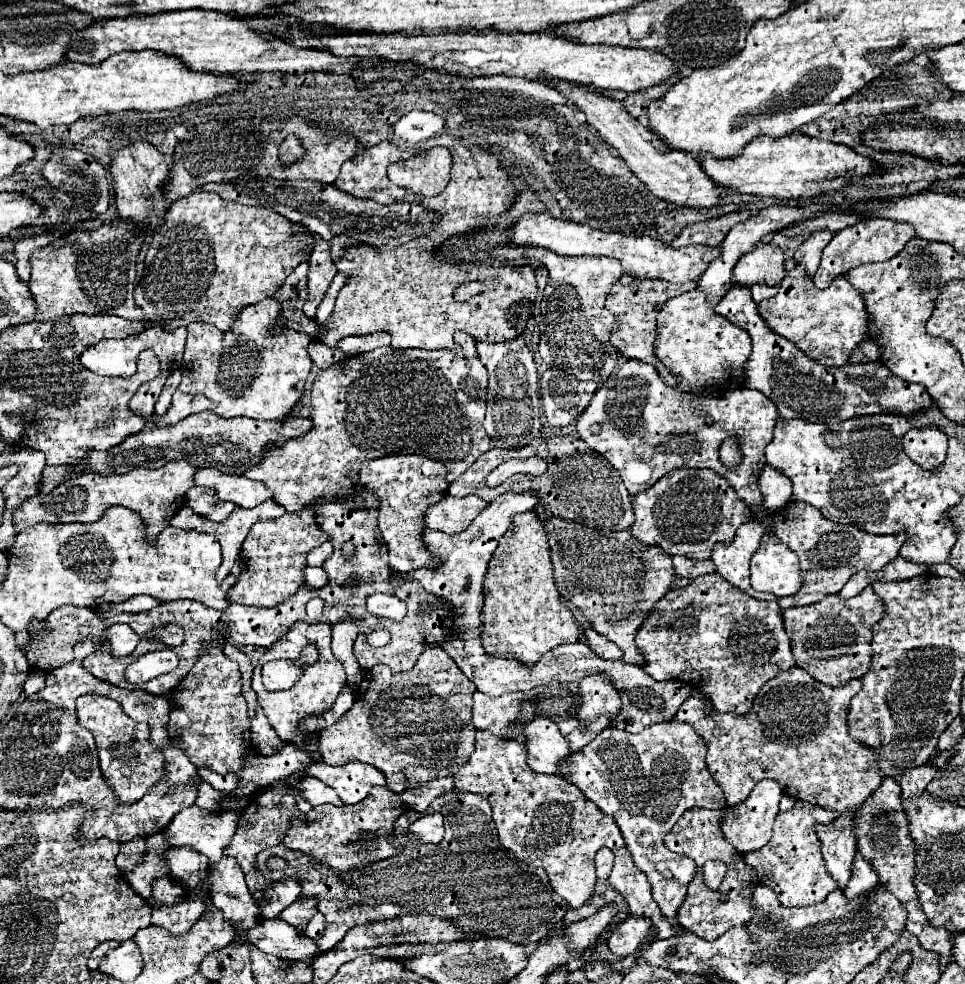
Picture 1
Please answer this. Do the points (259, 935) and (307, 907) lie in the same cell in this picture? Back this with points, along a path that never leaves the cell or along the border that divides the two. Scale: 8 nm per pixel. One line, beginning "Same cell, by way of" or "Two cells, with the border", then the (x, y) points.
Two cells, with the border (278, 918), (281, 918), (285, 923), (288, 923), (291, 927), (294, 927), (296, 930), (298, 930), (298, 932), (300, 932), (300, 934), (305, 934)

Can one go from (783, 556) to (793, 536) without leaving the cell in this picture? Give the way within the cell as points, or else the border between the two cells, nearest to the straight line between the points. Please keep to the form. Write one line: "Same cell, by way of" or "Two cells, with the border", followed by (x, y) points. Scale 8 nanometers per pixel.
Two cells, with the border (775, 516), (774, 534), (798, 555), (802, 576), (804, 577), (803, 588), (798, 593), (788, 597), (777, 597)

